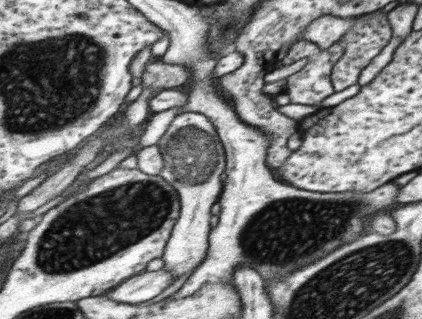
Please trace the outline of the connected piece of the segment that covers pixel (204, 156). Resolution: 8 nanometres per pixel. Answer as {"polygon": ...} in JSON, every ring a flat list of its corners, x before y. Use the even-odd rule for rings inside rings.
{"polygon":[[199,112,177,113,161,138,158,150,164,157,163,169,159,176,165,176,177,192,181,192,181,220,177,220,177,228,173,228,173,236,169,236,167,247,160,257,163,268,172,278,171,283,183,274,205,262,209,249,209,231,217,224,218,216,213,216,213,208,221,200,221,191,225,186,225,167,227,157,220,134,212,122]]}

